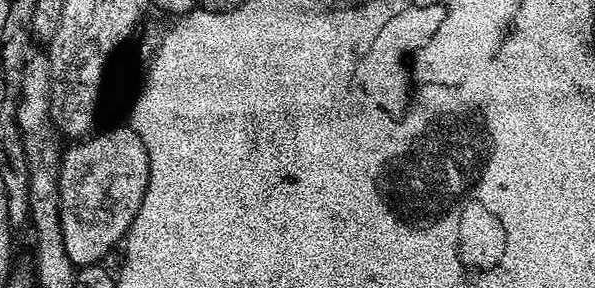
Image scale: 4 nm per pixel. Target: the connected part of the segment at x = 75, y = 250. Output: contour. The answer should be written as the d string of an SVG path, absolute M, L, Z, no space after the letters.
M130 126L124 128L112 128L109 132L103 130L97 131L95 134L89 135L87 138L77 139L72 145L63 149L60 157L60 221L62 222L62 242L66 242L66 254L70 254L70 262L77 266L86 264L99 264L103 261L105 254L117 247L127 237L130 226L134 222L134 218L138 214L138 210L142 206L142 198L146 194L146 186L148 185L148 175L150 174L150 162L146 154L146 146L142 146L142 138L138 138L138 134L134 134L134 130Z

